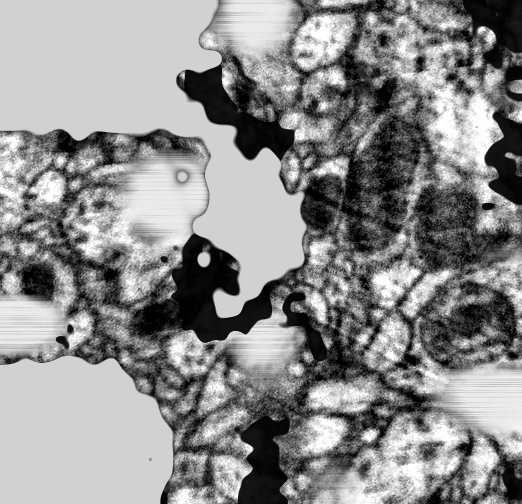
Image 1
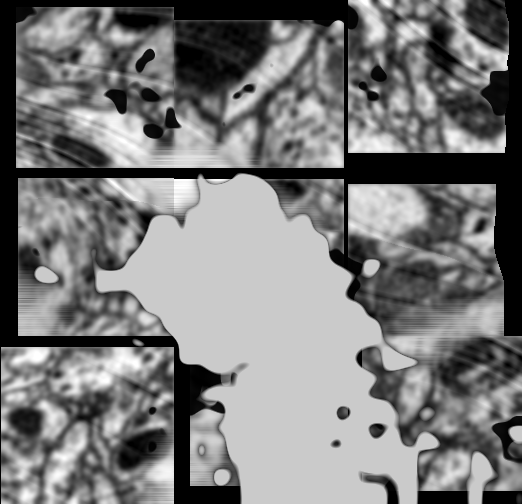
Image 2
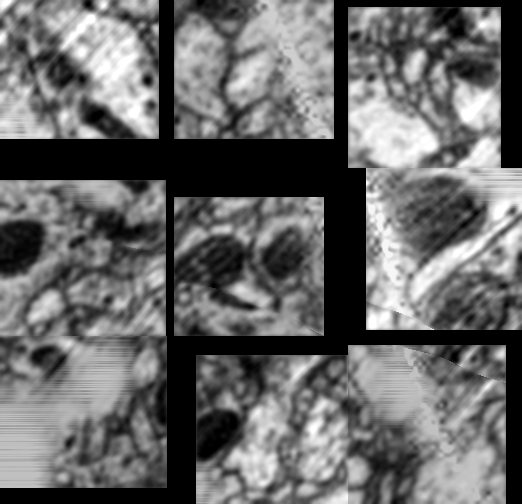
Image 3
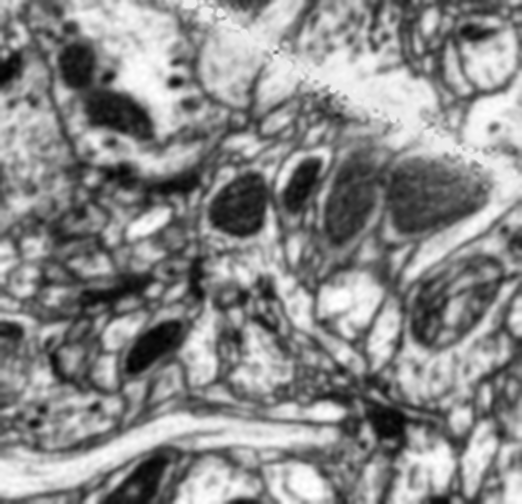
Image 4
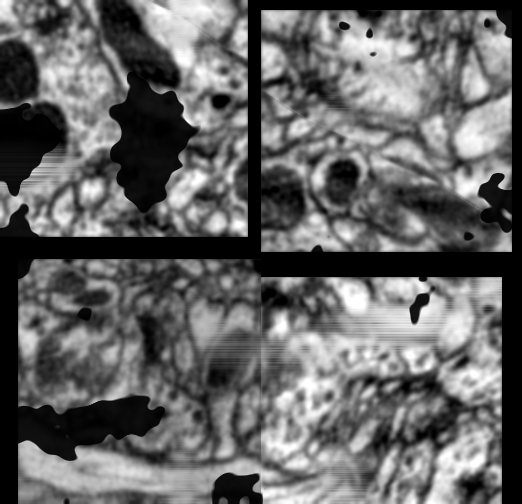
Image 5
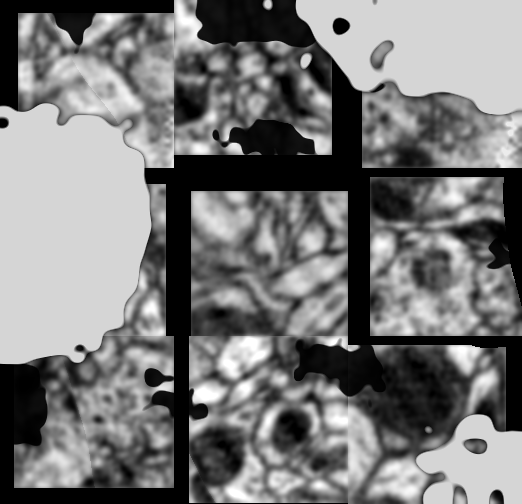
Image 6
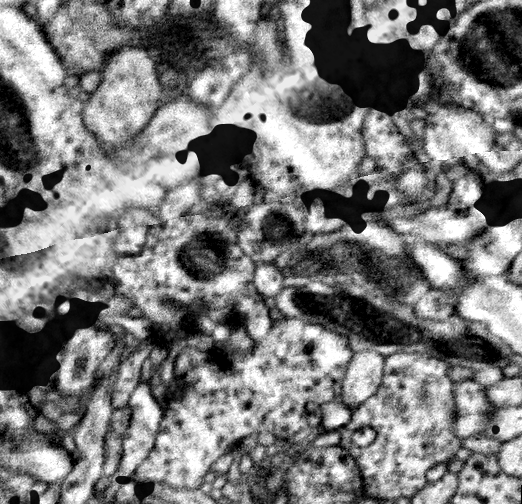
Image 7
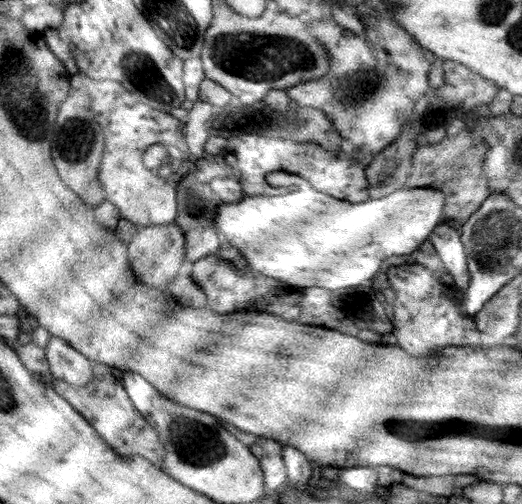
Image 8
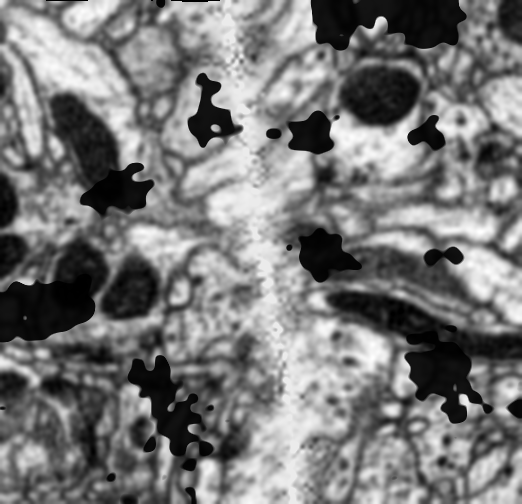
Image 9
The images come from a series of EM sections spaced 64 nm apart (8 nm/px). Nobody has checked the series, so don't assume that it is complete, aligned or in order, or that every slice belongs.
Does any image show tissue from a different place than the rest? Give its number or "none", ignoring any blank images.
8

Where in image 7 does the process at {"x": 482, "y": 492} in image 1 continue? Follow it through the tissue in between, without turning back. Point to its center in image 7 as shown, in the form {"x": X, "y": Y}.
{"x": 432, "y": 502}

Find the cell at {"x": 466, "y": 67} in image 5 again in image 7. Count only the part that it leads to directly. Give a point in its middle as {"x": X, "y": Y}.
{"x": 468, "y": 191}

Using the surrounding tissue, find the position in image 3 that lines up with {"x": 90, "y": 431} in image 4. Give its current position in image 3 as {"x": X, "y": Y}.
{"x": 130, "y": 477}

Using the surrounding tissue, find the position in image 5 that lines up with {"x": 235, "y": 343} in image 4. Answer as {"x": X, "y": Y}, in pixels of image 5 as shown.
{"x": 278, "y": 375}

